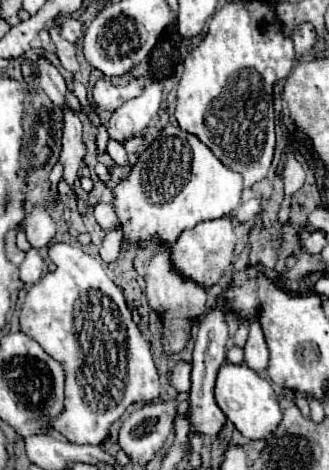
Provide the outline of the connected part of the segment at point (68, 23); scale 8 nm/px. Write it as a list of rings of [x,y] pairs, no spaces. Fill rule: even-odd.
[[[59,16],[55,18],[55,22],[61,22],[63,24],[63,30],[61,30],[61,36],[67,38],[69,42],[77,42],[81,36],[83,36],[83,28],[81,28],[81,22],[77,18],[71,18],[71,16]]]

